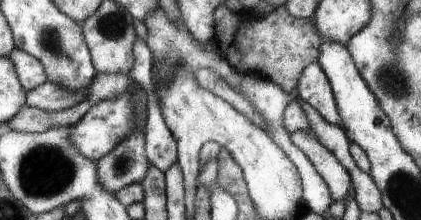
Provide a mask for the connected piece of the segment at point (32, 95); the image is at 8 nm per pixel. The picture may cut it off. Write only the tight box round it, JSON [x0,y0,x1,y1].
[24,82,88,111]

